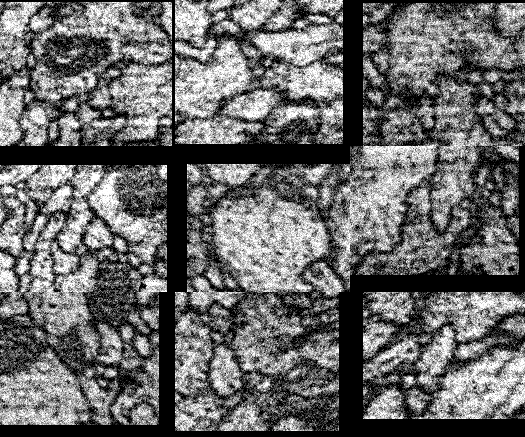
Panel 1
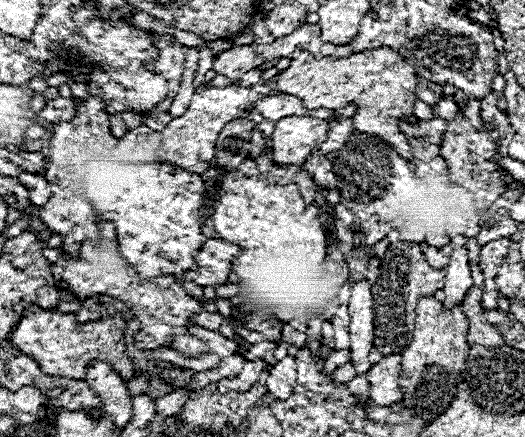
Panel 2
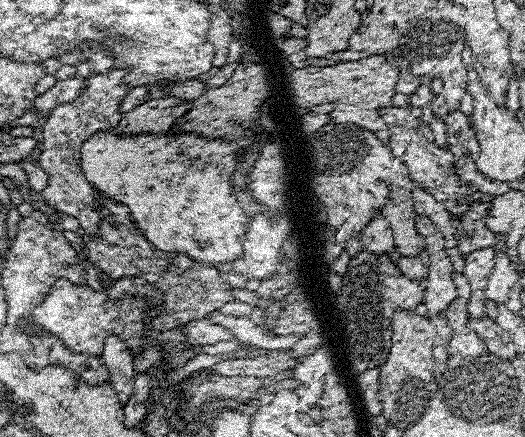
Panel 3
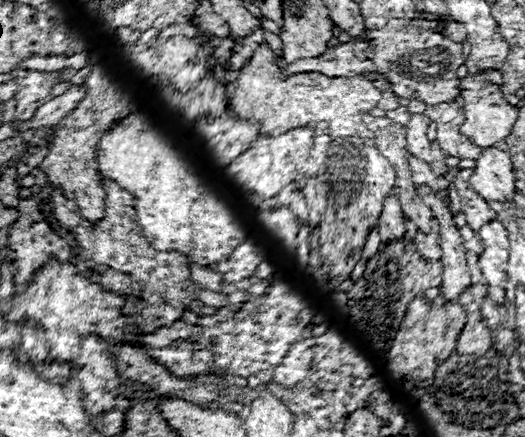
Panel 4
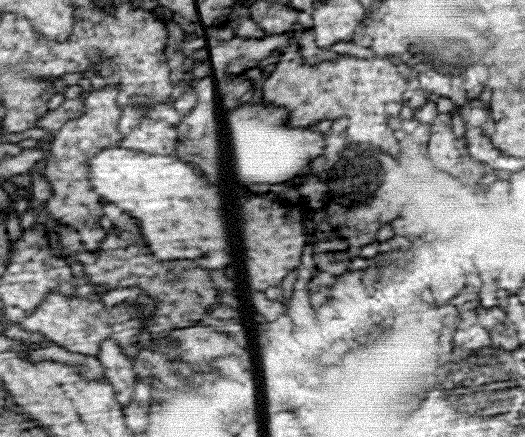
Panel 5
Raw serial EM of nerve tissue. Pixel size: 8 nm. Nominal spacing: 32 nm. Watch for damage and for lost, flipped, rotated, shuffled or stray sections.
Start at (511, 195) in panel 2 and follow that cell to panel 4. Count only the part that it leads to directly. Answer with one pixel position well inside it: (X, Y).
(476, 211)

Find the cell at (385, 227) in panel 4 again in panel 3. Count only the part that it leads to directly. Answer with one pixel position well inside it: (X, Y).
(378, 240)

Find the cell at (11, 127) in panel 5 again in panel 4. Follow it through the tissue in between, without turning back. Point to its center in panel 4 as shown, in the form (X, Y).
(34, 89)

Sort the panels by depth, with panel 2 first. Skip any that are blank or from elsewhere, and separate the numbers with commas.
2, 3, 5, 1, 4

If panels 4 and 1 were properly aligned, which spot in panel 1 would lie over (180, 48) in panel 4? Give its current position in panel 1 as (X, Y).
(312, 35)

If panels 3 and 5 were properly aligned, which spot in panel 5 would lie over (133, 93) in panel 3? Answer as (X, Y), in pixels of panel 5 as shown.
(126, 116)

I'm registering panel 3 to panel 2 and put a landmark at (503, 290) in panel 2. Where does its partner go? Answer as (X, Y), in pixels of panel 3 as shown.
(493, 301)

